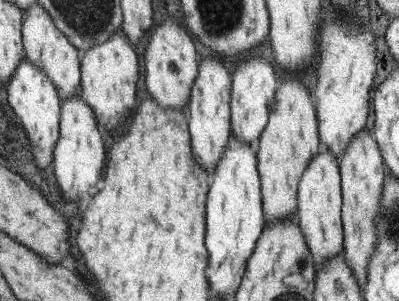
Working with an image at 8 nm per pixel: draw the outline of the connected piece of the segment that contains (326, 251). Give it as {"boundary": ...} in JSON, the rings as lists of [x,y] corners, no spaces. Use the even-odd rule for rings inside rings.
{"boundary":[[[320,146],[318,155],[306,168],[300,178],[297,191],[297,213],[299,227],[306,239],[307,246],[314,256],[317,268],[322,268],[331,259],[340,256],[342,251],[342,222],[340,209],[342,207],[340,195],[340,173],[338,173],[338,161],[336,155],[329,152],[327,146]]]}

